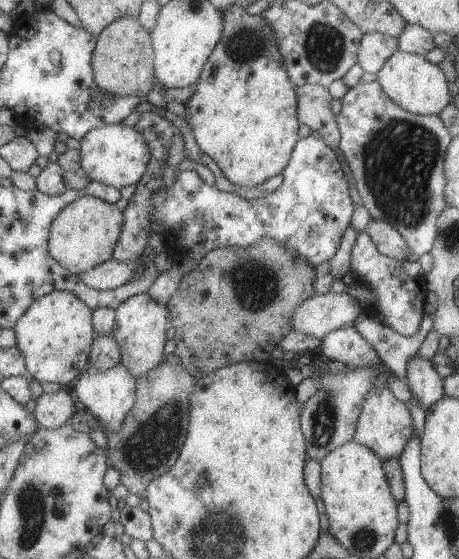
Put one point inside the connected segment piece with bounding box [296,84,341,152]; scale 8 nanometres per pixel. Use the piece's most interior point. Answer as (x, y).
(314, 101)

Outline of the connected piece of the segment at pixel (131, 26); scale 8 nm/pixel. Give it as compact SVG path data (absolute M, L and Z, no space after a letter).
M124 16L111 22L97 36L92 57L94 80L103 91L116 96L136 96L145 100L154 88L154 52L151 36L137 18Z

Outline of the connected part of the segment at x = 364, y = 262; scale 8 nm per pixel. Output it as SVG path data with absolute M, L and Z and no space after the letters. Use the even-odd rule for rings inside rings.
M367 231L359 232L356 244L351 252L352 270L359 275L358 284L367 286L378 300L374 305L376 316L382 324L386 324L398 334L405 337L414 336L420 330L420 324L424 320L424 304L427 295L425 283L422 277L412 278L406 274L402 267L402 261L384 256Z

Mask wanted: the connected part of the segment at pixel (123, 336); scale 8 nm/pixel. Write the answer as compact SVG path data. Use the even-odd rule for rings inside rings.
M148 292L127 298L115 309L113 336L120 346L121 363L128 372L138 378L160 364L165 355L166 330L169 329L170 316L167 304L158 303Z

